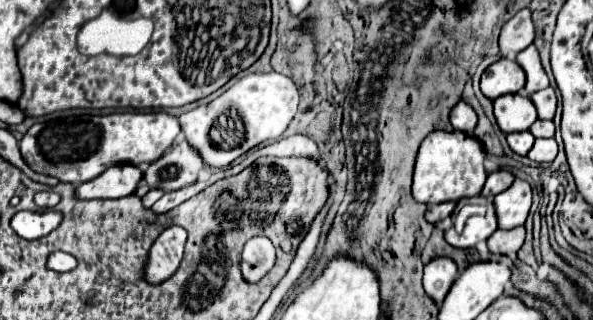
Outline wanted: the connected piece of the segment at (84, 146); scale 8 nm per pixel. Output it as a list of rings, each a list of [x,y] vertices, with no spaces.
[[[111,113],[111,115],[81,115],[81,117],[67,117],[65,121],[51,121],[51,123],[35,123],[19,141],[21,155],[25,163],[45,175],[53,175],[59,181],[67,181],[73,185],[91,181],[99,177],[105,169],[117,163],[131,163],[135,167],[149,165],[157,161],[175,141],[179,135],[179,121],[167,113]]]

